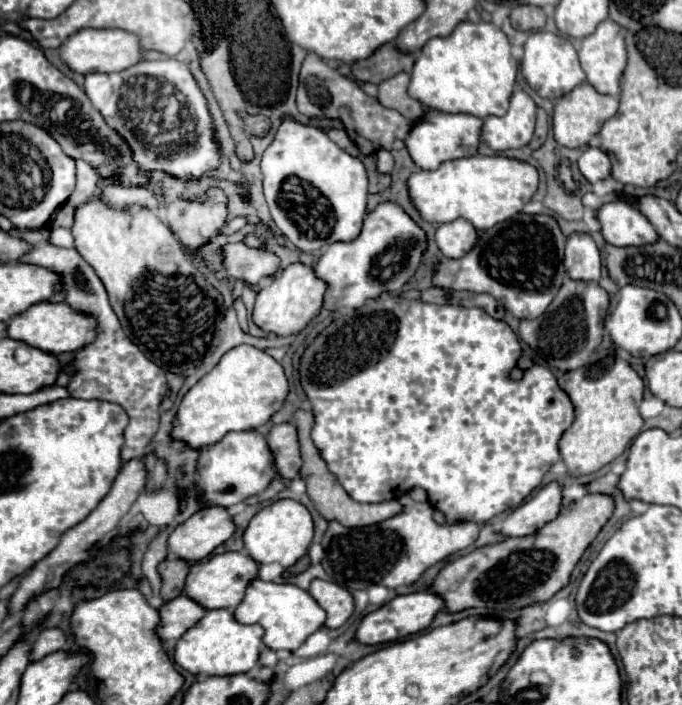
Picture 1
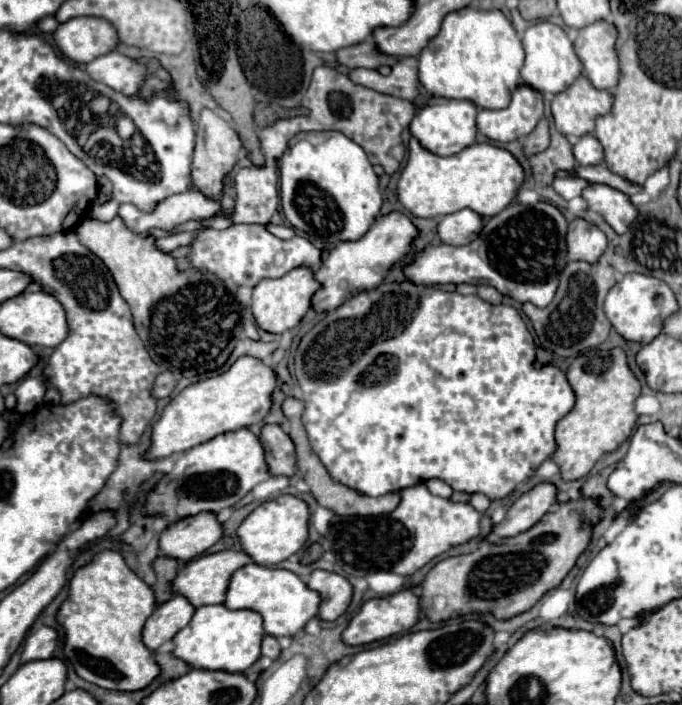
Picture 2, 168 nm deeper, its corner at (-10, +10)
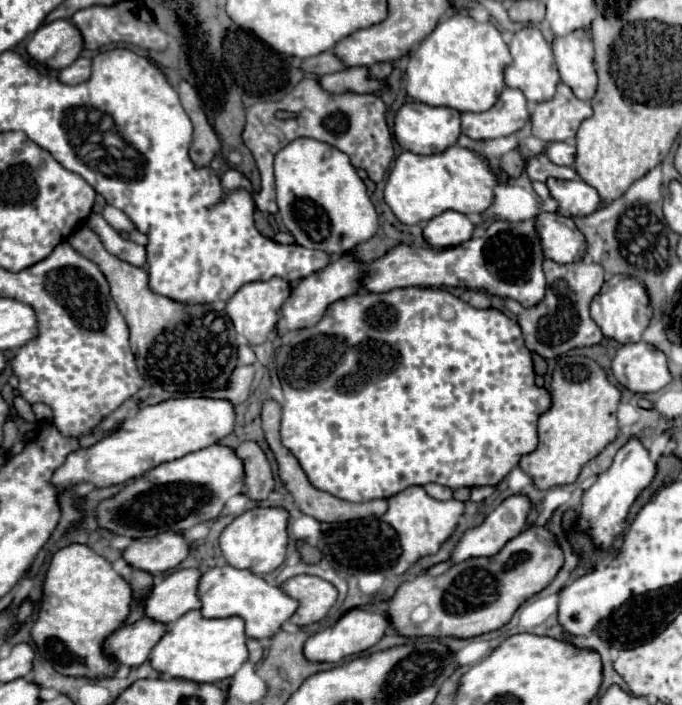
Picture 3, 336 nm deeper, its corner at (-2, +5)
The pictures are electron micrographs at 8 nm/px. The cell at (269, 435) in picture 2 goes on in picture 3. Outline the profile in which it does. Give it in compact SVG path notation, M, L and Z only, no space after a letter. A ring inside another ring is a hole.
M245 441L235 449L245 469L245 495L253 501L263 501L273 491L273 473L265 453L253 441Z

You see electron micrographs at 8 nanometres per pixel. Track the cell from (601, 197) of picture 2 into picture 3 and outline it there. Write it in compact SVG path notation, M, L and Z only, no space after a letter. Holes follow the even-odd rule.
M549 177L545 181L551 197L559 203L559 211L571 217L583 217L599 209L601 199L597 191L587 185L585 181L571 179L571 181L559 181Z

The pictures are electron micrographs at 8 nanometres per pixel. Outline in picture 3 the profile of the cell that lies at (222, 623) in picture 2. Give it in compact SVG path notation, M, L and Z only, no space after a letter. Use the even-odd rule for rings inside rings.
M189 611L171 625L165 635L155 643L149 663L165 677L185 679L195 683L217 683L229 679L247 661L245 623L239 617L205 619L199 611Z

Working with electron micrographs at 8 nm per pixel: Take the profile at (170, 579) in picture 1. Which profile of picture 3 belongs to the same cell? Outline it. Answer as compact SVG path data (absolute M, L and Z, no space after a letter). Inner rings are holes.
M133 571L129 585L133 591L133 601L131 601L131 613L129 613L125 623L135 623L143 617L143 613L139 613L139 609L143 609L143 597L147 597L147 589L151 589L153 577L149 573L143 573L143 571Z

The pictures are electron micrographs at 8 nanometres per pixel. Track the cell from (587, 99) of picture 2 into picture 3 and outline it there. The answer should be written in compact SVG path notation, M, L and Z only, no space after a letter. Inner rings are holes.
M559 83L551 101L537 103L531 113L531 133L545 143L573 141L579 125L591 117L591 105L579 101L567 85Z

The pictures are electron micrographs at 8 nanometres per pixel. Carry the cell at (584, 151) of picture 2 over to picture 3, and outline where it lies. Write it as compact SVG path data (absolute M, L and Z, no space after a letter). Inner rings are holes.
M547 143L543 153L555 165L571 167L575 161L575 145L573 143Z

